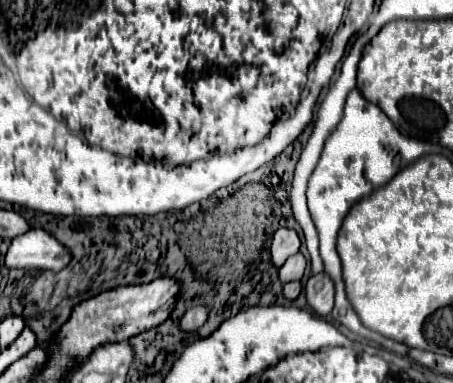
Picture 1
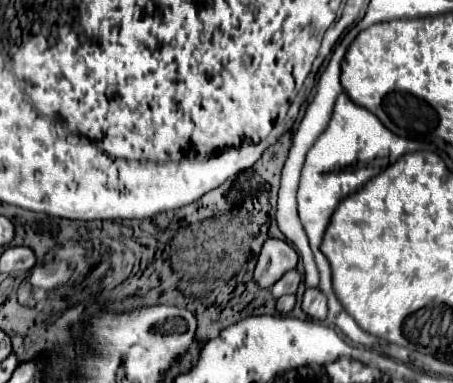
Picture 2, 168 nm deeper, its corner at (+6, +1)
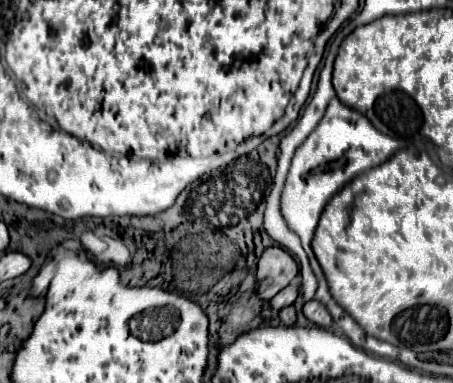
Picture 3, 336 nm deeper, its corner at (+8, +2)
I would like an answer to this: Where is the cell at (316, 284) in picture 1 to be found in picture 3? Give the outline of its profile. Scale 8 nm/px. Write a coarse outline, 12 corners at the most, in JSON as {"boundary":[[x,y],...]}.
{"boundary":[[318,300],[304,304],[304,316],[318,326],[332,322],[326,306]]}

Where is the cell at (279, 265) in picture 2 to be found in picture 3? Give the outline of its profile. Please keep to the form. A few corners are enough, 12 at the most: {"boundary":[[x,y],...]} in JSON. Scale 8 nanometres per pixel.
{"boundary":[[280,246],[262,252],[256,290],[270,300],[298,274]]}

